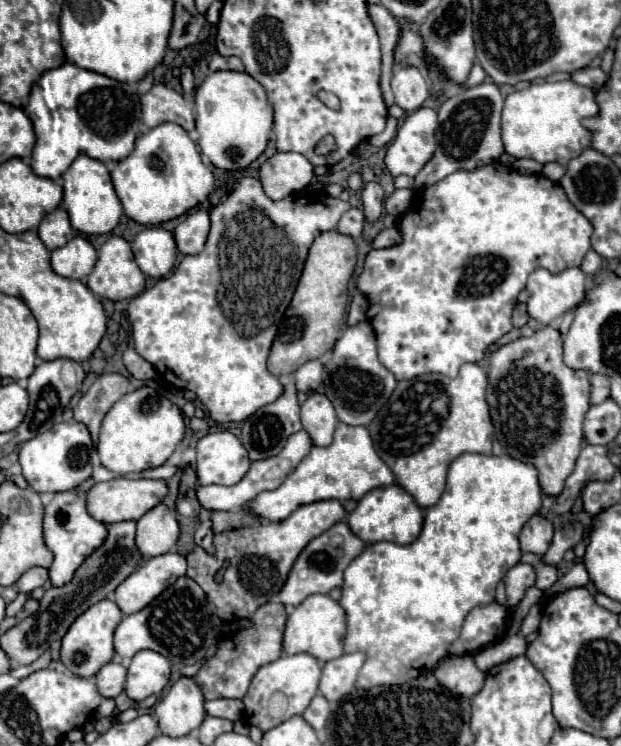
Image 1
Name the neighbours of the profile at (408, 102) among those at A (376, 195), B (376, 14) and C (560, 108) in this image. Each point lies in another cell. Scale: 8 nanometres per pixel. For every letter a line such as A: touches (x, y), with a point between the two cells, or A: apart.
A: apart
B: touches (390, 85)
C: apart

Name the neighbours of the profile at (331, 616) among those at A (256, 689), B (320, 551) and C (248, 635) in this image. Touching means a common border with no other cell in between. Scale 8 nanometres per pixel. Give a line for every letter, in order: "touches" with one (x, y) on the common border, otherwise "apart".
A: touches (304, 653)
B: touches (307, 596)
C: touches (283, 633)

